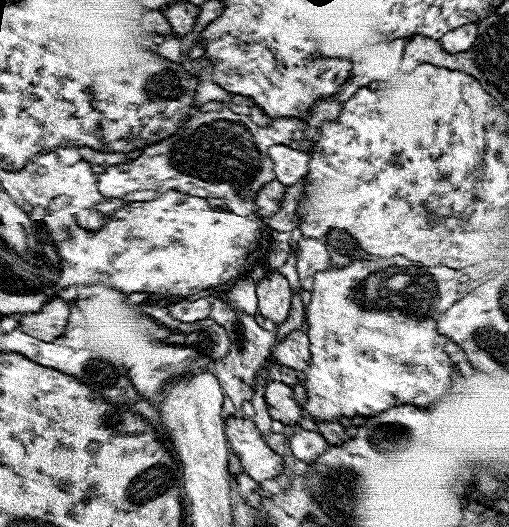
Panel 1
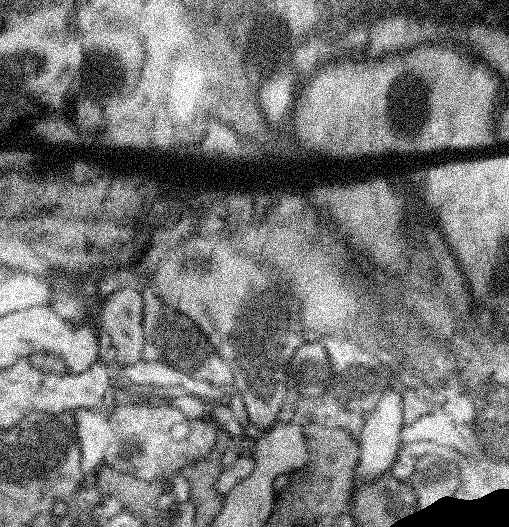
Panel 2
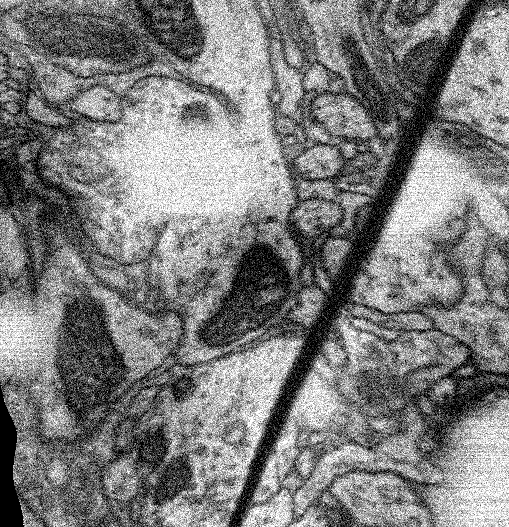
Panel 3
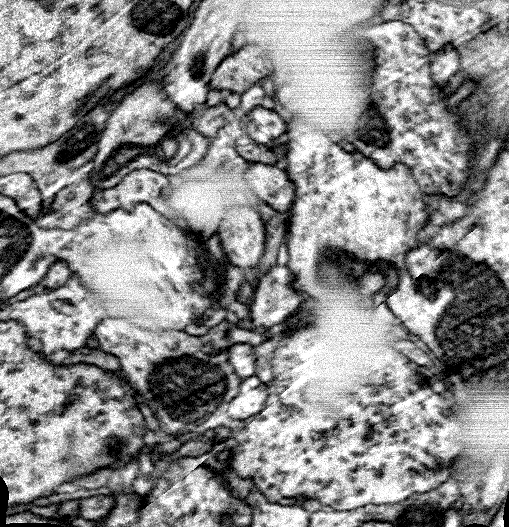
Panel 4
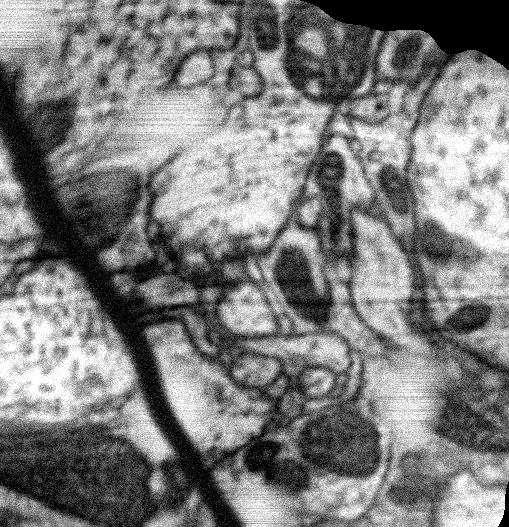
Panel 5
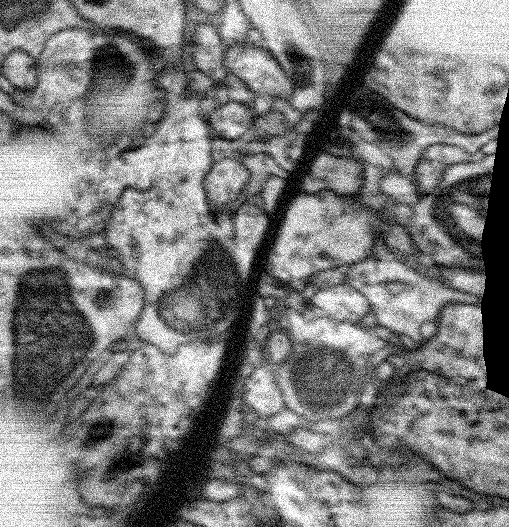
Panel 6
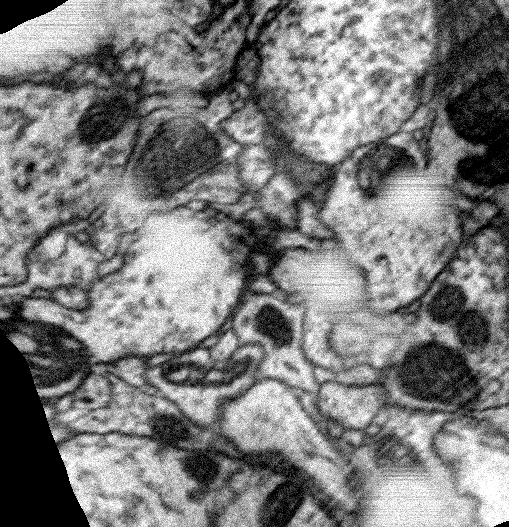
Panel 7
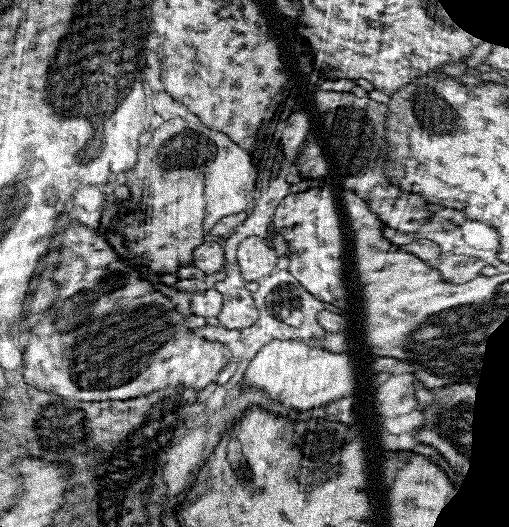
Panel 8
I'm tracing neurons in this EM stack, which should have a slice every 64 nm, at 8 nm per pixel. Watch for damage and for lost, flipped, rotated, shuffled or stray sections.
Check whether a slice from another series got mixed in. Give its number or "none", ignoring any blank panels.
2

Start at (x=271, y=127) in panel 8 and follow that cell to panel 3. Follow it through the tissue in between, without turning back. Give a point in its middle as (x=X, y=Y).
(x=337, y=356)

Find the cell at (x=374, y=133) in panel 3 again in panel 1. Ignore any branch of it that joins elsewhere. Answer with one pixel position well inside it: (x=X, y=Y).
(x=259, y=461)

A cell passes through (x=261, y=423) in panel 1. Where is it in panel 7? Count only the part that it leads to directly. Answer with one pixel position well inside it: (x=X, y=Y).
(x=317, y=321)

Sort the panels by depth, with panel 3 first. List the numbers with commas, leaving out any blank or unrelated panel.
3, 6, 4, 1, 7, 5, 8

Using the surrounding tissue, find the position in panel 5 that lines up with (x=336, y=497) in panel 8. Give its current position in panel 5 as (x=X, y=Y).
(x=486, y=238)

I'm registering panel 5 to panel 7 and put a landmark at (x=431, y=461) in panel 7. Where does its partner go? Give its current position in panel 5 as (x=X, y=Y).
(x=442, y=440)

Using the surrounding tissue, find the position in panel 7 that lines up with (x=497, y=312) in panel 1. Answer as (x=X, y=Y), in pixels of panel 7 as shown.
(x=465, y=139)

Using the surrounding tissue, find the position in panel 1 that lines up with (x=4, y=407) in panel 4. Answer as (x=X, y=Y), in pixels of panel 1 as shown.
(x=40, y=94)

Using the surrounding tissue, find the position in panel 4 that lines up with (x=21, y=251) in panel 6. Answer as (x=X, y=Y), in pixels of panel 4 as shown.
(x=484, y=240)

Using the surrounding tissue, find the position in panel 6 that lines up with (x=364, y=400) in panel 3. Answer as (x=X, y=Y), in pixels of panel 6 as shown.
(x=314, y=396)

